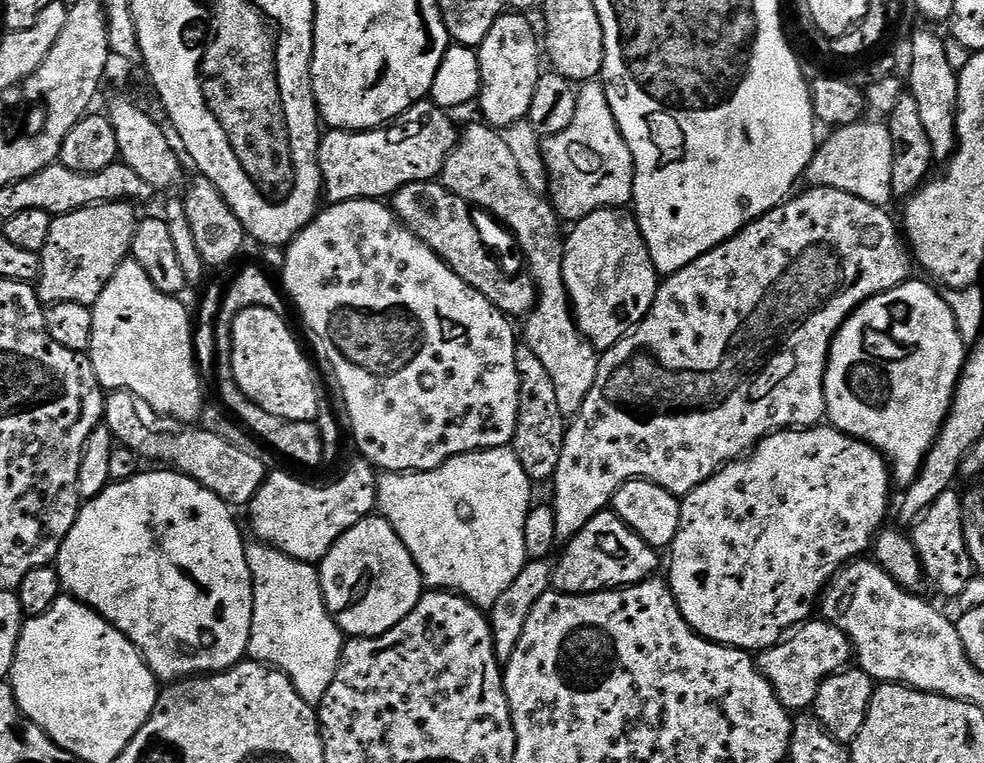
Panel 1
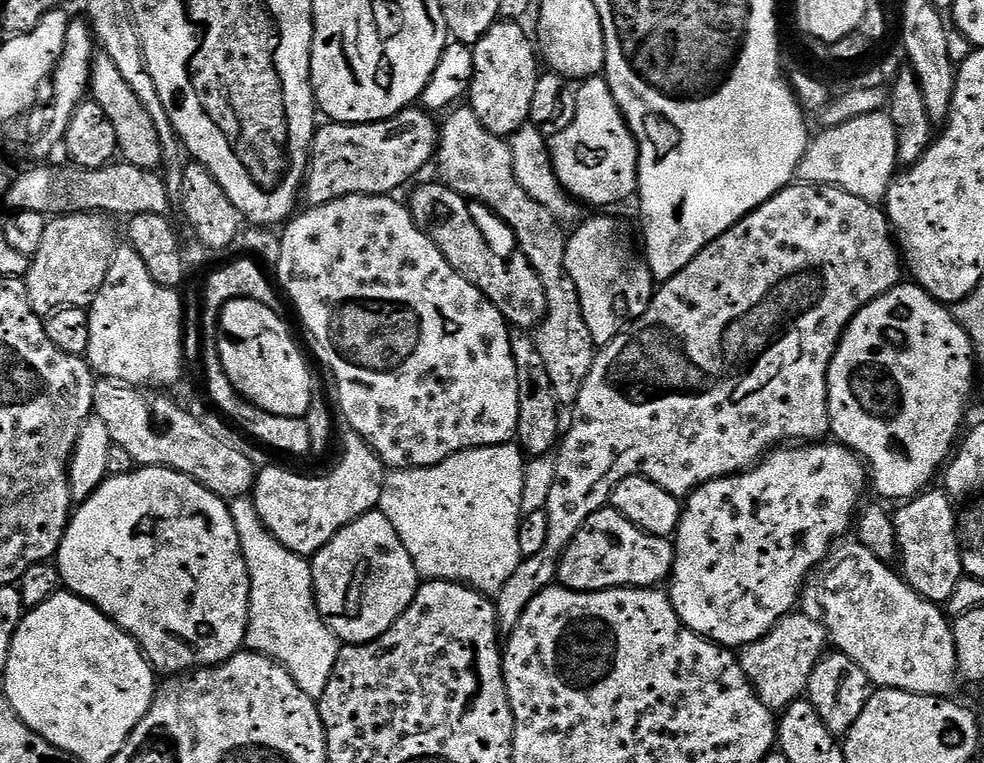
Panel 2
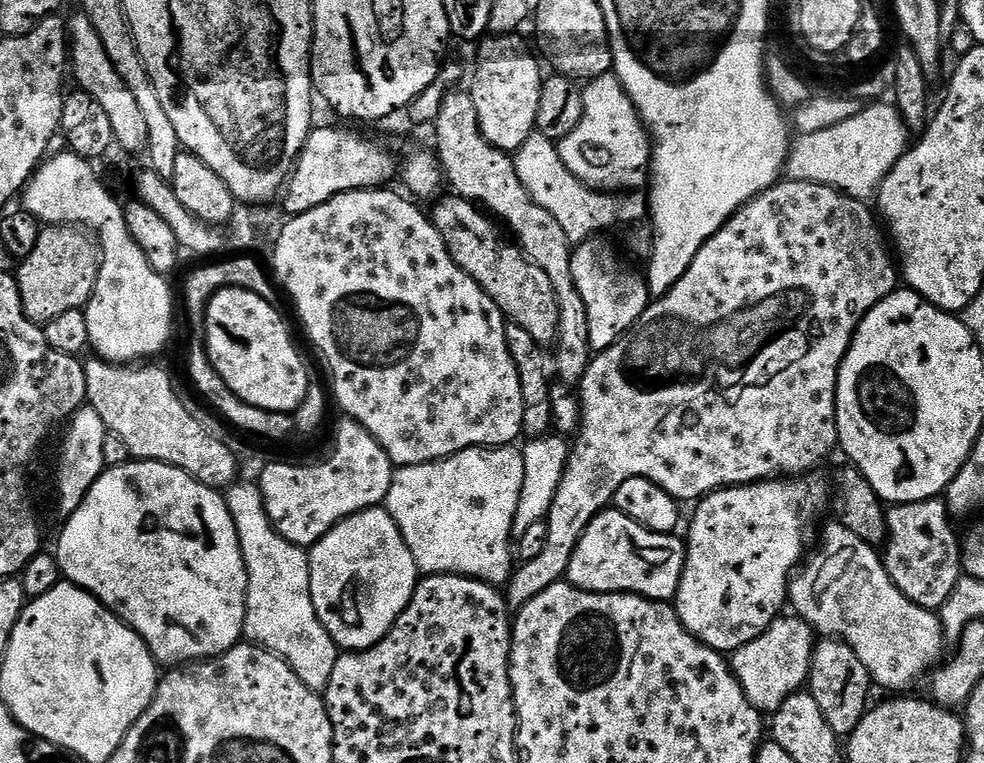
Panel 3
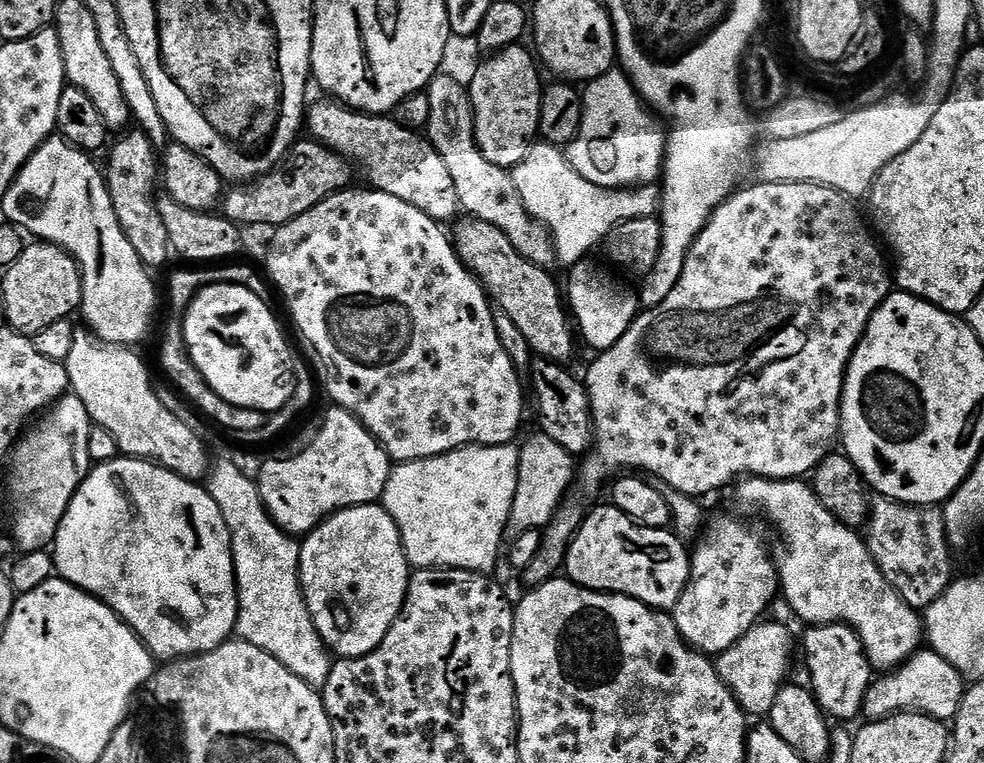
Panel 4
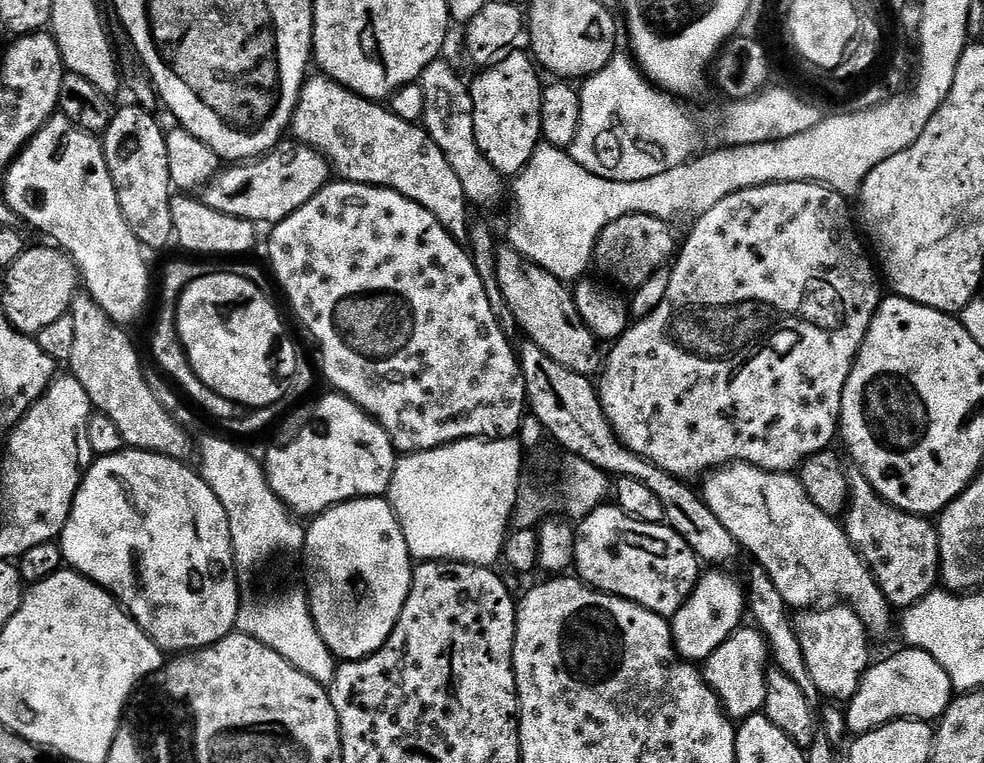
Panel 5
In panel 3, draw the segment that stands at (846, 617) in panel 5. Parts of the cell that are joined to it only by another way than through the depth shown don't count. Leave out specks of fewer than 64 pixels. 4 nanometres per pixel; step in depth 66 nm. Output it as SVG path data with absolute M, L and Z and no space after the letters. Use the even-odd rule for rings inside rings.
M824 638L817 643L812 652L812 665L806 688L811 692L814 702L818 702L826 722L830 722L830 730L834 730L841 738L851 736L870 707L870 677L866 666L862 666L858 654L854 654L854 650L850 650L850 646L843 640Z

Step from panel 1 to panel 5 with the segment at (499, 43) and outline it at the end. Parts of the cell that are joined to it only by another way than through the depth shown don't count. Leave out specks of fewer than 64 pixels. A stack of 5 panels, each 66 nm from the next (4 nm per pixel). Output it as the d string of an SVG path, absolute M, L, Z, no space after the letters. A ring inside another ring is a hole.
M509 51L491 67L485 67L470 91L474 102L474 134L482 154L505 178L515 177L530 162L542 143L541 73L527 51ZM537 72L537 73L536 73ZM540 75L540 76L539 76Z

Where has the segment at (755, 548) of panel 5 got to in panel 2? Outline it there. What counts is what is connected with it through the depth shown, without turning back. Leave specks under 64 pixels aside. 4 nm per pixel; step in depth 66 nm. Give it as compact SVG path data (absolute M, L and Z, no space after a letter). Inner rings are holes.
M851 543L843 545L844 553L817 584L805 587L803 615L817 620L828 632L831 647L858 662L876 688L951 697L958 681L958 658L950 620L937 605L922 599L899 571L891 572L870 550Z

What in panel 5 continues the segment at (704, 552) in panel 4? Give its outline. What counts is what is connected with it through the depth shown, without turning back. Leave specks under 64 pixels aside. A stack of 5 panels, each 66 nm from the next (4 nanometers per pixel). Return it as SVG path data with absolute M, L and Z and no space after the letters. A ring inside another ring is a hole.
M708 570L700 577L700 581L696 583L696 589L690 594L690 598L685 604L676 611L676 615L671 617L672 625L672 641L676 644L676 652L682 660L689 662L703 662L710 658L710 654L714 654L714 650L718 650L718 646L722 646L722 642L726 642L726 638L730 638L730 634L734 634L736 629L741 627L743 616L746 616L746 592L740 584L732 576L727 576L724 570Z

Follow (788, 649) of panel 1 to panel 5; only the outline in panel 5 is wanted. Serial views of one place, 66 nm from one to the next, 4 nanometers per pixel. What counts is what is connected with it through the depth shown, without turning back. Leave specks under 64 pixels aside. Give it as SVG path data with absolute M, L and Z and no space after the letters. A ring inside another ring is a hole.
M747 626L737 628L736 632L730 634L730 638L726 638L726 642L722 642L722 646L718 646L718 650L714 650L714 654L710 654L710 658L703 661L702 664L704 681L712 687L717 700L720 701L721 708L736 722L763 713L766 694L768 693L769 668L770 653L768 651L768 642L765 640L763 632L752 626L749 626L749 628Z

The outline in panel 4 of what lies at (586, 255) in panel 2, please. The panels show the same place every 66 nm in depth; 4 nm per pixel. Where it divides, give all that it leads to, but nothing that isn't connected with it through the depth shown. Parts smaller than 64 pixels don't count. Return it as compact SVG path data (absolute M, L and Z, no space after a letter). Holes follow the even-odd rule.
M581 262L571 265L568 276L568 288L566 284L566 304L574 317L578 336L590 347L596 348L597 353L605 352L636 320L642 305L635 287L627 288L620 280L615 280L604 268L596 264Z

